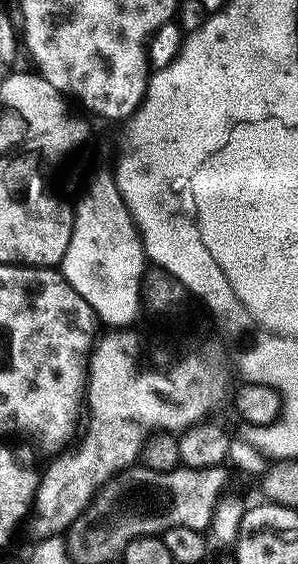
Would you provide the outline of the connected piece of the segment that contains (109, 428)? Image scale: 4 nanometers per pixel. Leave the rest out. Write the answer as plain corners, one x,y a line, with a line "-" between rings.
109,331
96,342
89,357
89,379
87,382
87,421
89,431
81,446
74,453
62,452
54,456
53,461
40,474
37,492
33,494
31,516
28,518
29,529
34,538
55,537
64,534
70,525
80,518
98,491
110,478
138,464
141,448
148,436
157,430
182,431
189,428
189,417
193,409
181,409
173,397
161,397
161,377
149,377
149,368
145,373
133,369
133,357
129,357
129,331

